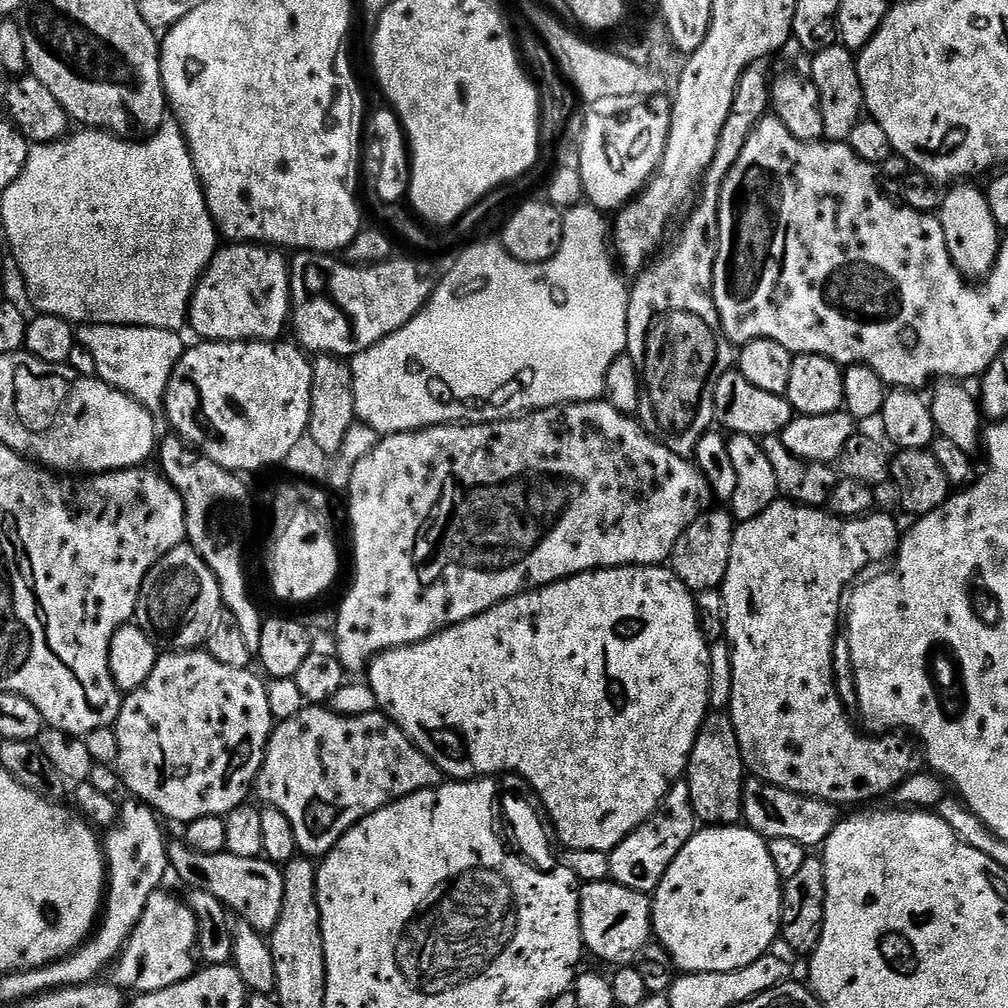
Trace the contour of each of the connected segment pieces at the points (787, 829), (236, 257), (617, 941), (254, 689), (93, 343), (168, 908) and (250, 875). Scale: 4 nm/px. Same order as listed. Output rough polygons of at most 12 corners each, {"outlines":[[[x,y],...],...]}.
{"outlines":[[[752,778],[743,823],[767,841],[819,849],[837,805]],[[232,242],[188,308],[204,342],[276,342],[290,328],[283,251]],[[611,879],[585,884],[585,949],[632,966],[653,939],[652,901]],[[165,651],[120,701],[121,785],[186,826],[245,803],[251,667]],[[86,324],[99,379],[163,409],[186,351],[179,331]],[[150,894],[110,969],[126,994],[166,990],[198,971],[187,903]],[[176,838],[171,871],[271,934],[284,873],[260,856],[202,854]]]}

